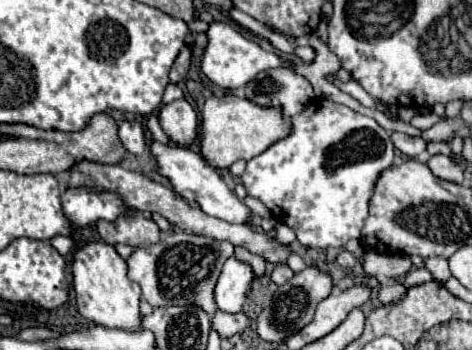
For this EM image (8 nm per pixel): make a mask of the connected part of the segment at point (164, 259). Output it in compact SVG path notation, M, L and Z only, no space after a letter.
M177 231L163 237L161 243L135 249L127 259L127 267L129 267L127 273L129 273L129 279L141 287L143 297L153 307L195 303L203 307L209 315L213 315L217 311L213 289L221 273L221 265L231 255L233 255L233 245L229 241L217 241L211 237Z

